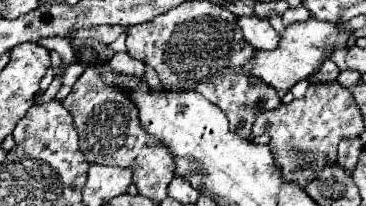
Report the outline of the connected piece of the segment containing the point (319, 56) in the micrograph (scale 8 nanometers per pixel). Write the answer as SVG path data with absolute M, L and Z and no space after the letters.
M314 18L306 22L294 22L286 26L286 30L280 34L280 44L276 46L276 50L272 52L258 50L252 62L244 64L244 72L248 72L248 76L260 78L264 84L270 84L276 90L290 90L296 82L306 80L314 72L318 62L330 58L330 54L336 48L346 48L348 36L350 32L336 30L336 24L332 22L320 22Z

